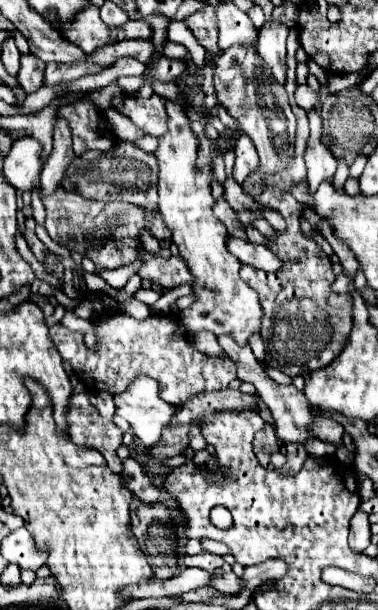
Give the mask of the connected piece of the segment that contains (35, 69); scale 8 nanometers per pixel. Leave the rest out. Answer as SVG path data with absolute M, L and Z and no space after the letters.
M32 52L20 56L18 82L28 94L36 92L42 86L42 82L44 82L44 68L46 68L46 64L40 62L40 58L36 58Z

